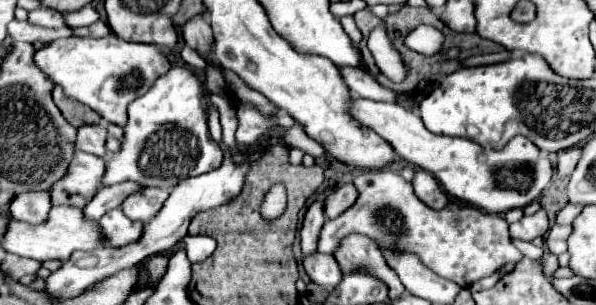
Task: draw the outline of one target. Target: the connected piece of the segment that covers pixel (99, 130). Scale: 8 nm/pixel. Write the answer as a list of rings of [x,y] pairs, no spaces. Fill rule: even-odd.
[[[85,123],[77,129],[77,141],[75,147],[85,153],[93,153],[105,159],[105,139],[107,139],[107,129],[103,125],[95,123]]]

